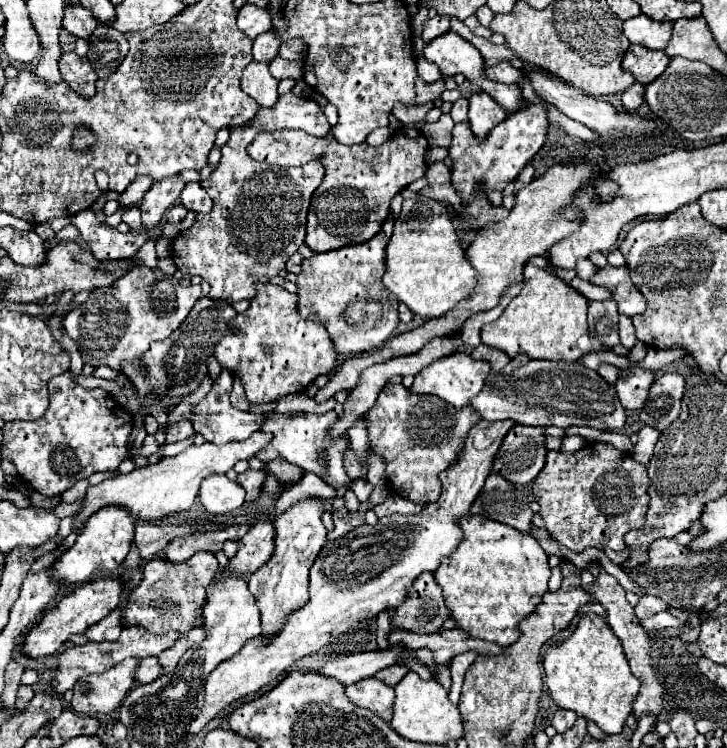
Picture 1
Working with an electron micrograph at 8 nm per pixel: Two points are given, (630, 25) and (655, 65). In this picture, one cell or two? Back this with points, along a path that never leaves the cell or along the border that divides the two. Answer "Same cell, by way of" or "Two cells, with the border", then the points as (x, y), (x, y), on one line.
Two cells, with the border (630, 44), (644, 45), (647, 49), (665, 50)

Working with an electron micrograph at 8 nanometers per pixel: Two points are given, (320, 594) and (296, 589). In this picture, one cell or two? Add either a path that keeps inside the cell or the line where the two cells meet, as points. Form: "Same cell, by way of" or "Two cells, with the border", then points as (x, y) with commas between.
Two cells, with the border (271, 638), (278, 636), (291, 613), (297, 612), (309, 602), (308, 576), (317, 555), (325, 546), (326, 541)

